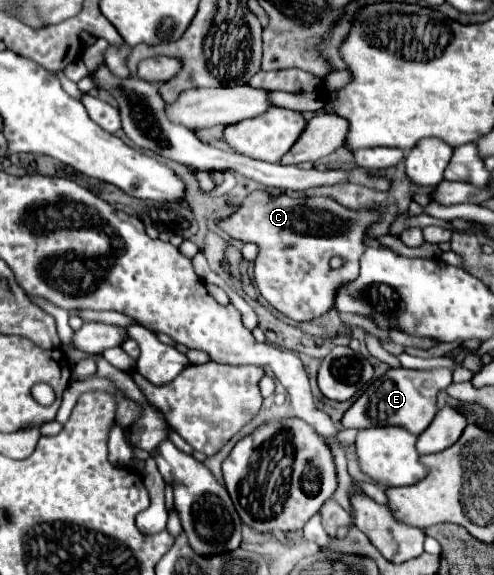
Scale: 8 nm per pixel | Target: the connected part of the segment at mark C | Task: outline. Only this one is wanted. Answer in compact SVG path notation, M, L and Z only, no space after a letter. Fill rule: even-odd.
M254 191L250 197L246 197L246 201L240 205L240 209L232 217L220 221L220 227L226 233L230 233L230 237L234 237L234 239L240 239L244 243L252 241L252 243L260 245L254 277L256 277L256 285L258 285L262 297L272 307L276 307L280 313L284 313L286 317L290 317L294 321L308 321L308 319L320 317L322 313L326 313L328 309L334 307L334 293L336 293L336 287L340 287L340 283L356 279L358 259L364 253L362 239L372 221L376 221L376 213L352 211L332 199L324 199L324 197L292 199L288 195L272 197L266 191ZM334 255L342 255L344 267L330 269L328 261Z

